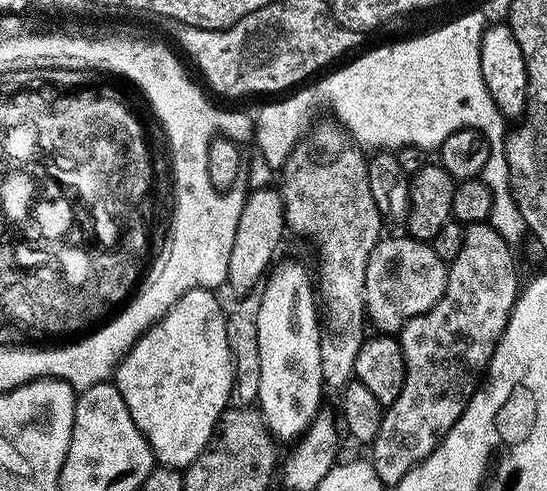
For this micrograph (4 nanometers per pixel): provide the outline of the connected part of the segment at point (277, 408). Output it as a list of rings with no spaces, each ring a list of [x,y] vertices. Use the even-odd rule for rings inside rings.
[[[279,262],[268,271],[260,291],[261,303],[255,309],[259,336],[257,402],[274,439],[296,440],[304,434],[319,412],[320,406],[317,405],[323,393],[320,370],[323,326],[319,321],[314,279],[309,279],[308,272],[297,262]]]

